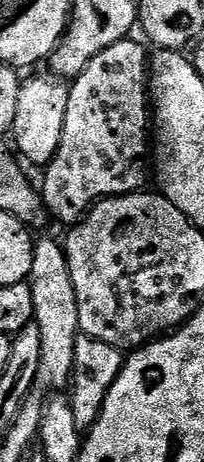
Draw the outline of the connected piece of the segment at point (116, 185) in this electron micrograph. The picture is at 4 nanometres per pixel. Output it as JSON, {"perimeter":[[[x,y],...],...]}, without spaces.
{"perimeter":[[[135,38],[109,46],[70,85],[69,106],[65,110],[65,130],[61,146],[51,163],[46,165],[41,184],[43,207],[61,223],[74,226],[99,200],[138,192],[149,180],[149,52]]]}

